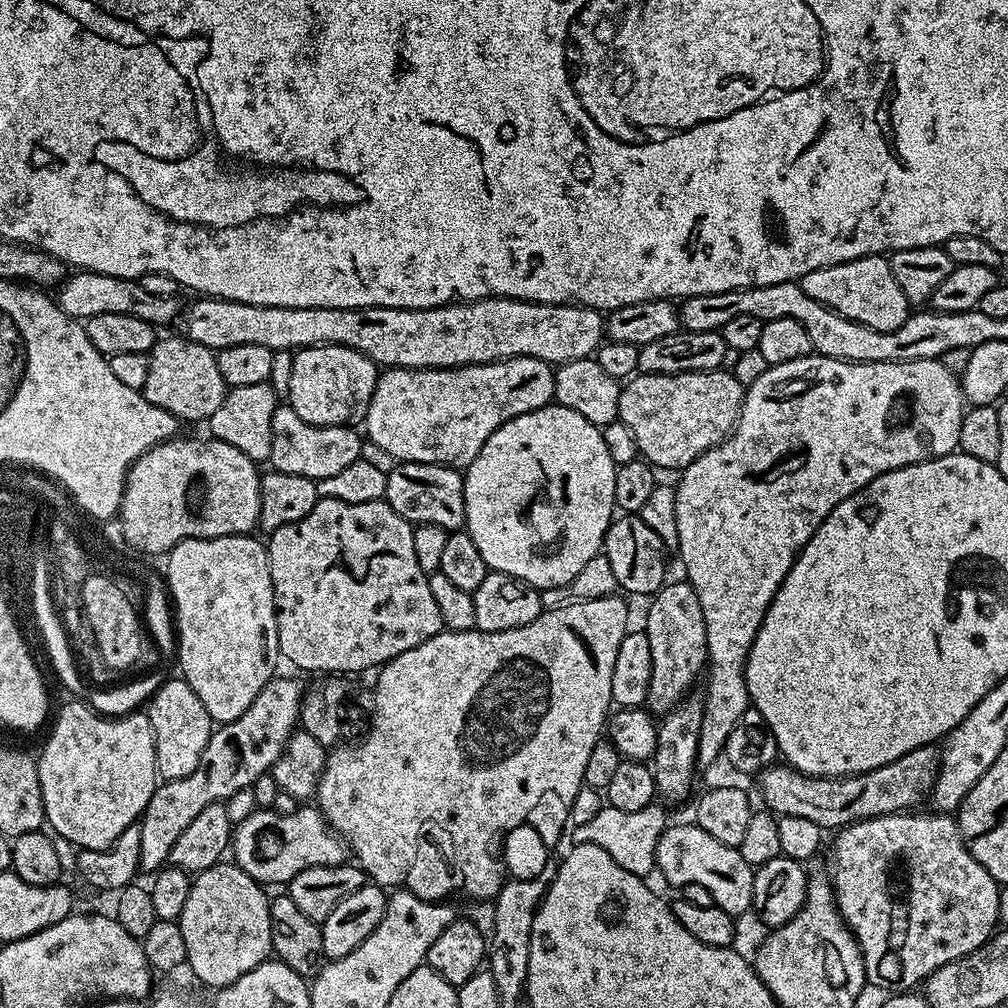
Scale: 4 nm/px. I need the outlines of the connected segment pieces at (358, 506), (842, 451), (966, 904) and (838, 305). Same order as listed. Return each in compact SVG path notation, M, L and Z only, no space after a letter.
M322 497L317 500L314 510L306 514L306 518L298 518L298 522L290 522L270 533L266 540L268 549L268 565L270 578L274 586L276 599L276 625L278 626L278 646L281 657L289 660L296 668L312 674L349 674L348 672L364 672L367 668L379 669L393 660L398 654L434 638L439 632L445 631L442 614L434 602L434 594L430 594L428 585L429 573L418 566L418 554L414 554L413 525L402 518L385 499L368 502L344 502L338 498Z
M815 354L807 356L806 358L794 358L794 362L782 362L781 364L774 364L763 369L765 372L761 376L756 376L752 380L752 385L749 383L744 390L744 401L740 407L740 417L736 419L736 426L732 429L732 433L728 435L722 443L714 445L710 450L703 452L698 458L694 458L694 462L690 462L679 473L680 481L675 481L674 487L676 489L676 502L674 504L674 514L678 522L678 542L676 548L680 552L680 560L684 563L684 572L687 583L692 585L694 594L698 594L698 602L702 602L702 618L706 622L706 646L708 647L708 663L706 665L706 680L708 676L708 692L703 693L704 698L704 717L702 718L702 731L698 733L698 758L697 765L701 769L708 768L717 759L718 761L723 757L724 747L726 746L726 738L730 738L730 734L734 731L734 726L738 726L738 718L742 718L742 714L746 714L746 710L750 706L748 698L748 691L746 690L746 662L750 650L754 646L754 638L758 634L758 630L762 626L762 618L766 614L766 610L770 606L770 602L774 598L774 594L782 586L782 582L786 578L786 574L792 569L792 564L796 561L800 551L810 542L810 538L818 530L818 526L822 526L822 522L832 511L834 511L839 504L846 498L850 498L858 490L865 488L874 478L878 478L882 474L886 474L895 468L902 466L910 466L917 464L920 460L932 460L936 456L948 456L954 451L957 451L960 443L960 431L962 430L962 418L966 411L966 401L964 399L964 392L960 388L960 382L957 373L946 370L946 366L942 366L939 360L907 360L906 362L846 362L845 360L835 360L834 358L826 358L825 356L817 356Z
M905 810L849 824L835 833L830 879L836 904L856 935L867 983L899 994L923 985L934 970L961 960L991 940L1000 920L1001 885L970 854L951 815Z
M883 255L863 256L845 264L810 270L810 274L801 276L798 282L802 286L802 290L806 290L806 294L810 294L810 298L814 298L814 302L822 302L830 310L834 310L862 326L870 326L874 330L898 330L898 326L902 326L910 315L910 305L906 294L902 294L902 286L898 286L898 281L892 273L892 265Z

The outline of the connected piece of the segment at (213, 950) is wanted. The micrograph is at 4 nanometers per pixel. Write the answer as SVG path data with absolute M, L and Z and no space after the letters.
M221 862L195 873L186 906L182 906L179 926L182 938L186 938L187 967L212 990L219 990L230 982L238 982L242 974L254 970L273 955L272 923L270 922L270 896L250 874L246 874L235 862Z

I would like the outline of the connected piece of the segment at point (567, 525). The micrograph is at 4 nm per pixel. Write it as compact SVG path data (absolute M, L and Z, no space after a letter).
M553 402L544 408L530 410L530 414L518 414L507 420L502 426L498 426L498 430L494 430L494 434L490 434L490 438L486 438L486 446L482 446L482 450L478 450L474 462L470 462L463 473L466 530L470 534L470 538L474 538L474 546L478 546L482 558L486 558L489 569L502 574L510 574L514 578L522 578L522 582L541 590L567 586L576 577L578 570L582 570L582 566L586 566L586 562L590 562L590 558L601 555L608 527L612 525L614 513L617 511L614 498L614 478L617 467L618 465L610 458L610 450L606 450L603 431L586 418L582 418L582 414L578 414L578 410L570 410L561 404Z

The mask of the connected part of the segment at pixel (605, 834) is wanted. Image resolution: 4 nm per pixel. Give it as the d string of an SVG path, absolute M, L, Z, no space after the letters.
M656 802L636 811L618 810L617 808L606 806L602 811L598 812L597 817L586 822L585 826L572 828L570 832L572 838L570 840L572 844L590 844L602 847L624 870L628 870L635 876L646 878L650 876L651 871L655 871L658 838L661 837L667 826L666 814L663 808L659 806L659 803Z

